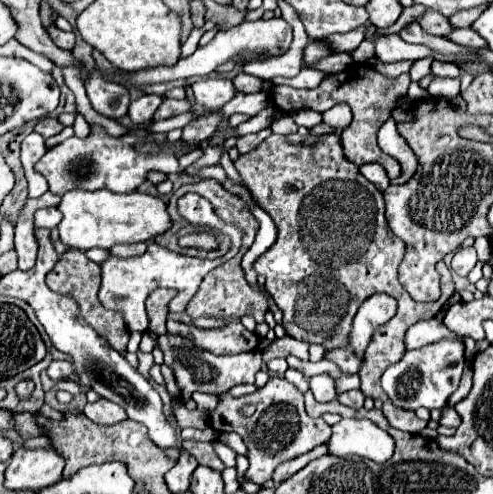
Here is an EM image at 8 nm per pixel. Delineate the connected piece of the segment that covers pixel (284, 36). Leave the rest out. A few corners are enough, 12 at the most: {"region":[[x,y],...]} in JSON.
{"region":[[284,18],[242,22],[174,66],[106,76],[124,86],[208,76],[234,56],[288,50]]}

